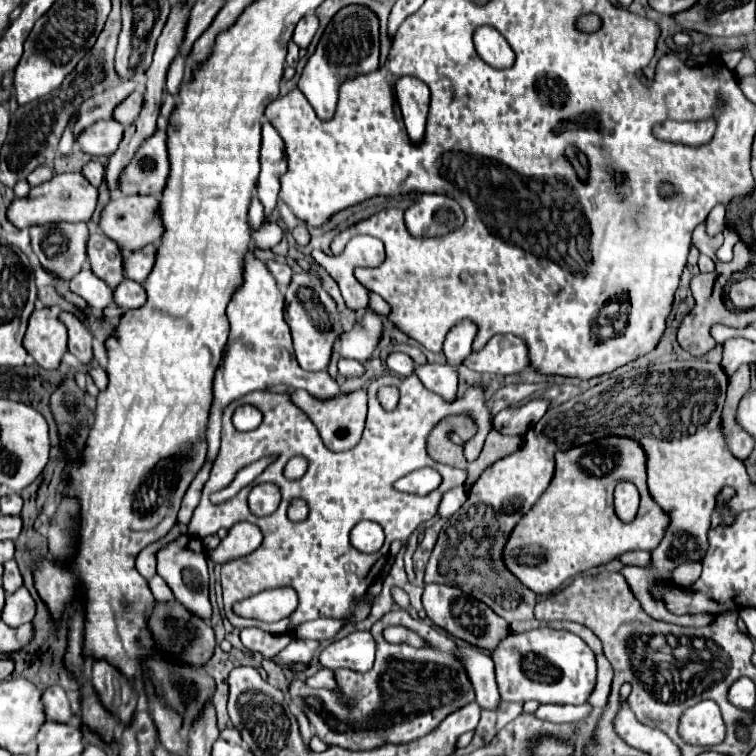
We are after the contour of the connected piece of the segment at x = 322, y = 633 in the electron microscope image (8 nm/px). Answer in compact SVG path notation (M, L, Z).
M332 618L304 622L294 630L296 638L310 638L310 640L330 640L334 634L344 626L344 622L334 622Z

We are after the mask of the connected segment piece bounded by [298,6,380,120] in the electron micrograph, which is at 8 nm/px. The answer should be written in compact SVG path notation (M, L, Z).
M362 6L342 8L332 18L332 22L326 26L316 52L308 58L304 72L298 80L298 88L306 96L306 100L314 108L314 112L322 120L330 120L336 112L340 84L346 78L356 78L356 76L370 74L372 70L376 70L378 54L380 54L378 18L368 8L362 8Z

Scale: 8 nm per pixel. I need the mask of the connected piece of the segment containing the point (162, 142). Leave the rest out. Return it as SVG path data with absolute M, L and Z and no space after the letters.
M156 130L136 150L130 164L122 170L118 188L122 194L150 194L160 198L170 172L166 154L166 134Z

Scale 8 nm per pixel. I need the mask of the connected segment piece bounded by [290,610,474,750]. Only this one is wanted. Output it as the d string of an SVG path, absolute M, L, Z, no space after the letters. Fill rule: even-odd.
M392 610L372 626L370 634L376 640L374 668L364 674L354 670L336 670L340 688L350 692L350 698L356 698L356 706L352 710L342 710L334 694L328 690L310 688L302 680L290 682L292 700L316 728L316 736L328 746L372 750L384 742L412 742L436 730L436 726L448 714L474 700L474 690L466 674L462 674L462 666L450 658L450 650L454 650L456 642L446 634L440 634L428 622L410 618L406 610ZM394 624L410 626L410 630L422 634L422 638L426 638L434 650L414 650L410 646L386 644L382 630Z

